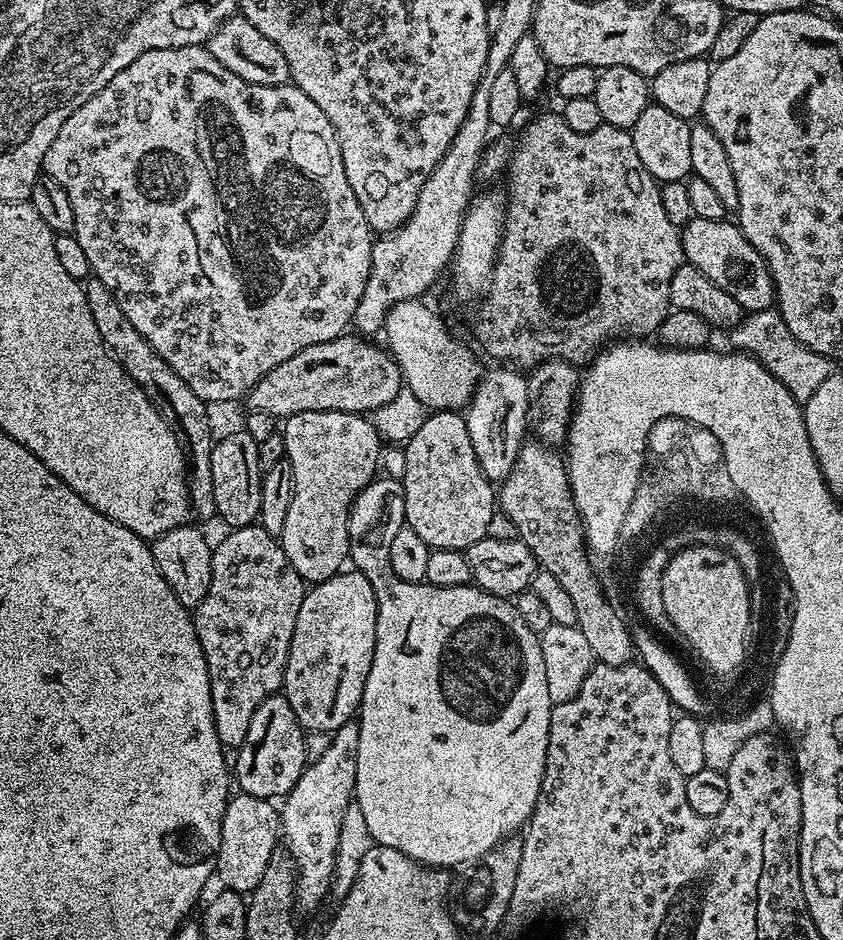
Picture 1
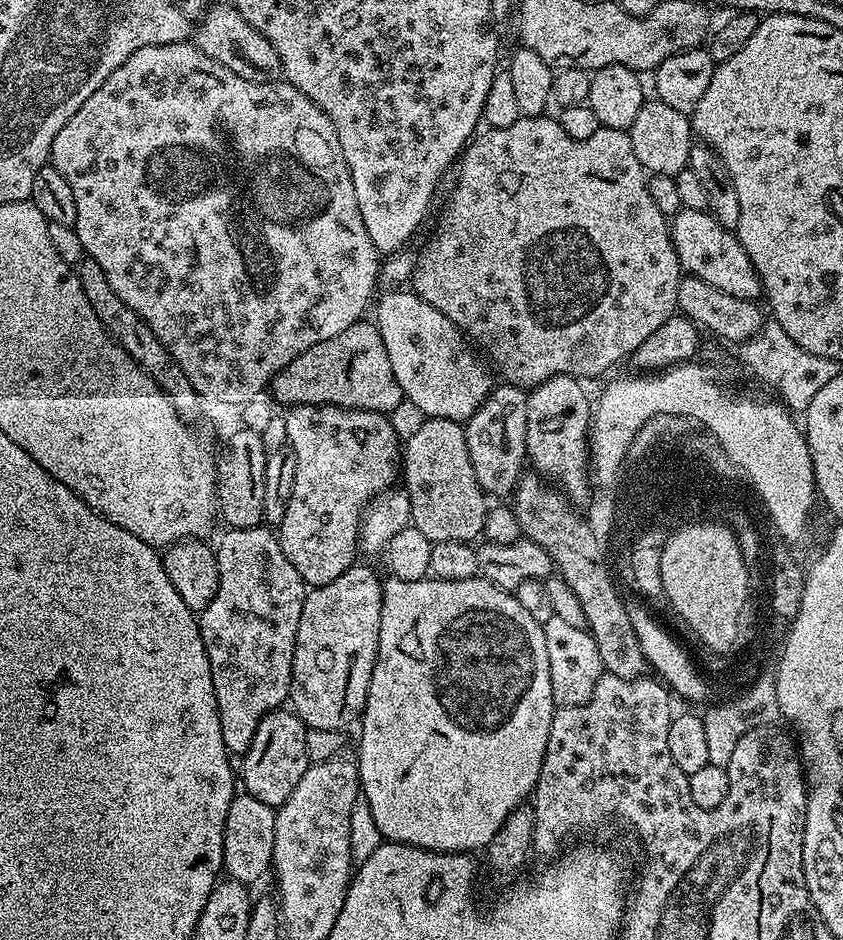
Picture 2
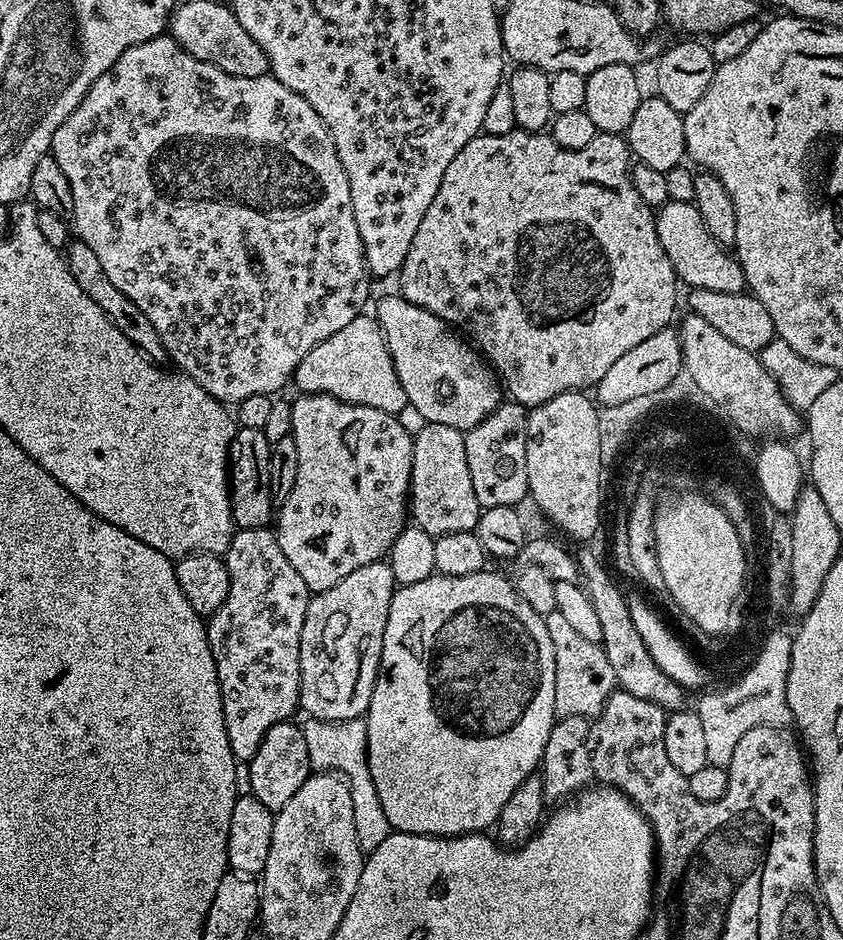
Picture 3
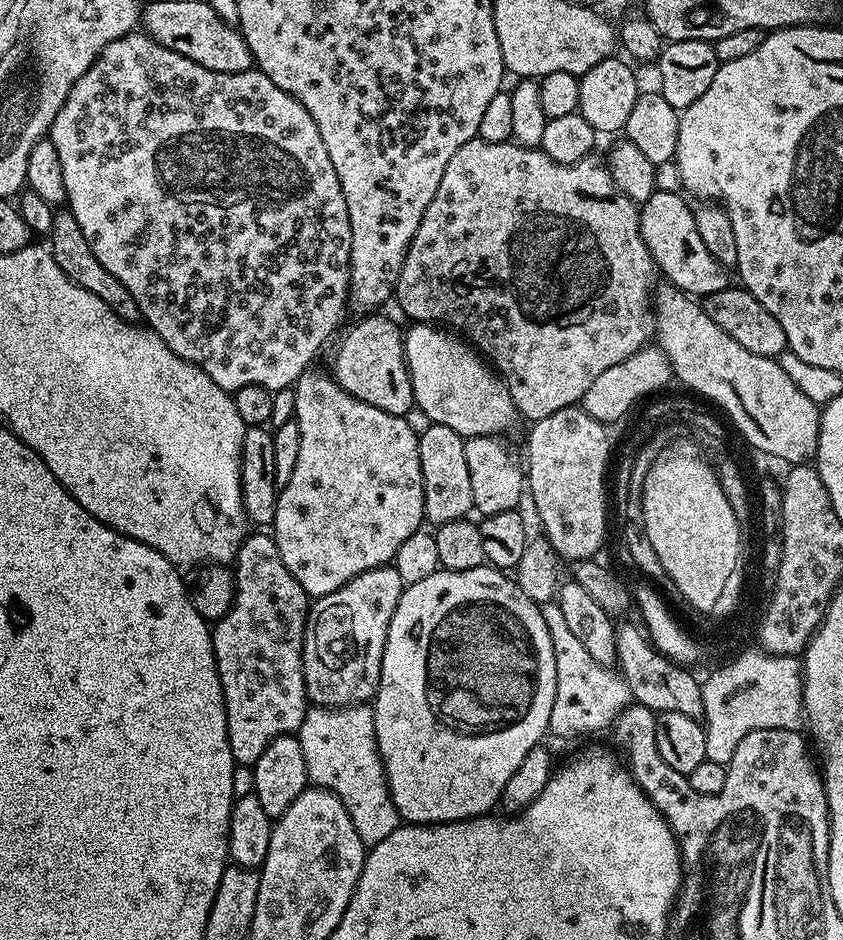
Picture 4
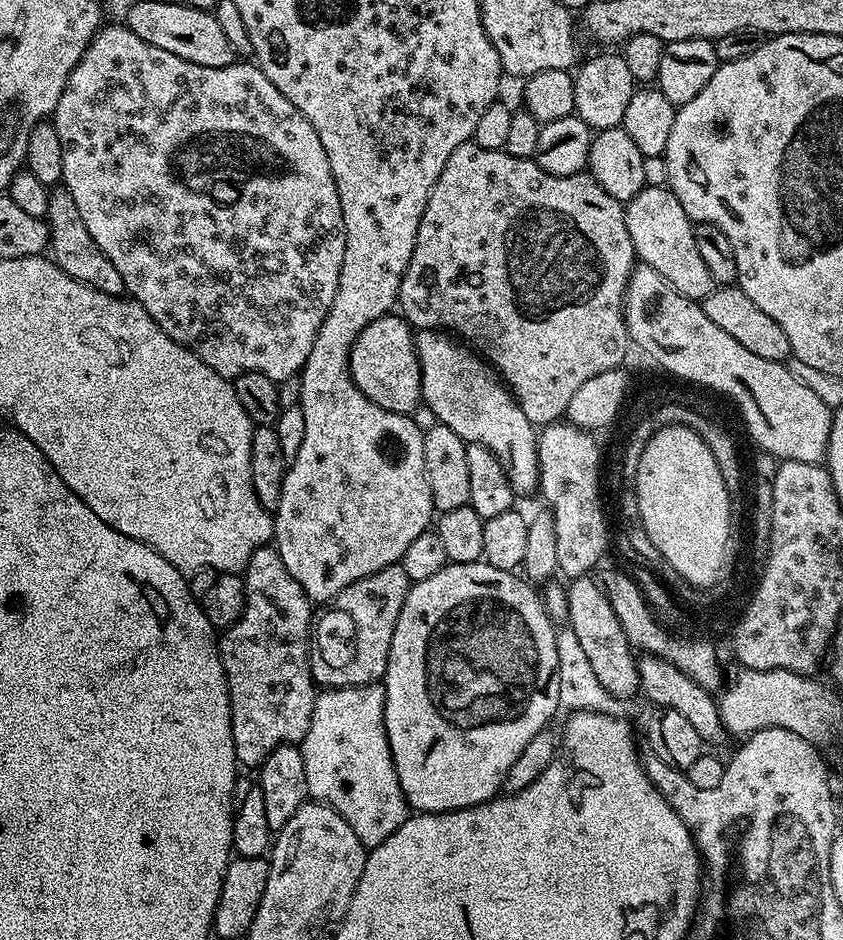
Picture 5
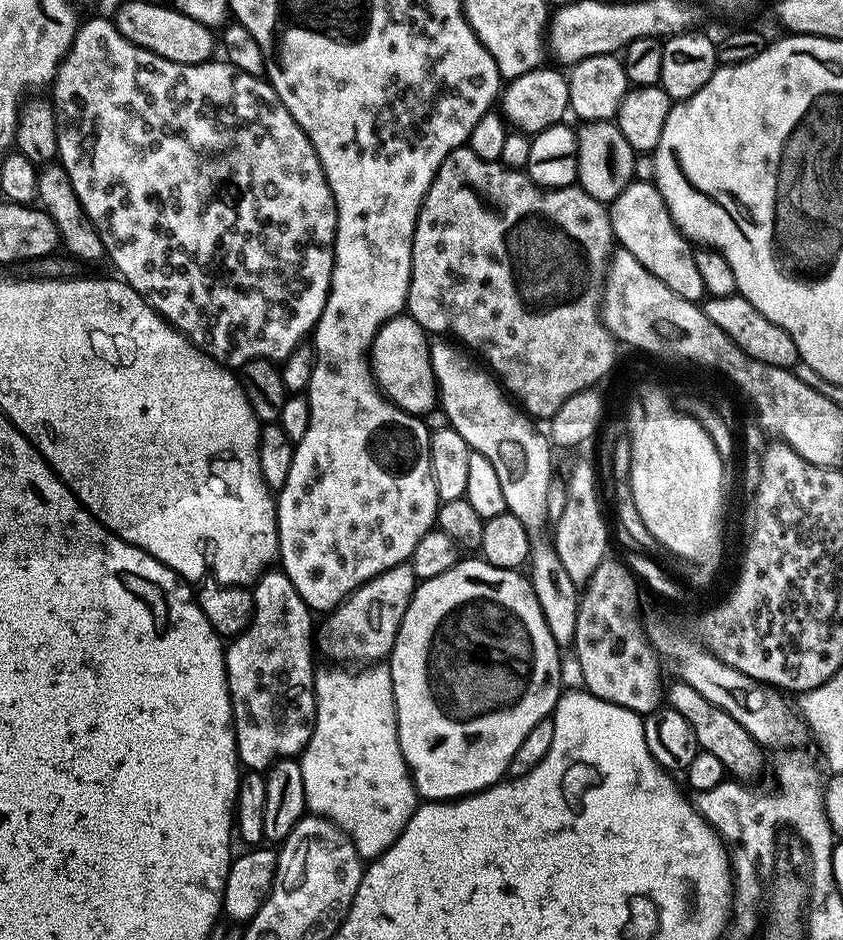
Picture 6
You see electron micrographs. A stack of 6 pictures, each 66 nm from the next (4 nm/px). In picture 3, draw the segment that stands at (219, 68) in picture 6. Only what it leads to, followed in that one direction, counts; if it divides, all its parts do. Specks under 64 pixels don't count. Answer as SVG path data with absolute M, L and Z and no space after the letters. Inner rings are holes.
M171 35L156 36L150 42L130 46L130 50L123 52L118 60L92 83L80 105L68 115L66 122L62 122L62 126L58 126L58 130L54 130L50 154L56 159L58 166L62 166L62 174L66 174L66 182L70 182L70 194L72 195L70 224L75 235L86 246L90 246L90 250L94 250L94 255L98 258L102 270L106 270L106 278L110 278L110 282L114 282L114 286L118 286L118 290L122 290L122 294L126 294L126 298L130 298L130 302L134 302L134 306L138 306L138 310L142 310L142 314L146 314L146 318L150 318L154 330L158 330L158 338L162 338L162 346L168 352L168 360L176 363L177 365L173 365L183 375L198 382L198 386L202 386L202 390L206 390L206 394L210 394L215 400L219 400L225 405L235 406L242 398L250 398L254 394L272 396L279 393L276 391L286 387L295 377L298 362L302 362L302 358L306 358L306 354L310 354L310 350L314 350L314 346L318 346L318 342L326 342L326 338L330 338L330 334L342 330L342 326L354 322L354 318L365 311L364 303L368 300L370 273L368 262L364 258L362 238L358 234L358 222L354 222L354 206L350 202L350 182L346 178L346 170L342 170L342 162L338 158L338 150L334 146L332 135L328 133L328 128L314 110L314 106L310 106L310 102L306 102L306 98L302 98L302 94L282 86L282 82L278 82L271 74L258 78L238 78L234 74L226 74L222 70L218 70L218 66L210 66L210 62L202 62L198 58L186 54L186 50L182 50L173 42Z

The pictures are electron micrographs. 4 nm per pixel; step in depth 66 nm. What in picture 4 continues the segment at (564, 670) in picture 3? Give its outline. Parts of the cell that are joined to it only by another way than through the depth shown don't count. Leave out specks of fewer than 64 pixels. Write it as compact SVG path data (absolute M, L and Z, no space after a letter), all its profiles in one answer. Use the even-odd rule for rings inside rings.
M559 601L542 604L540 613L550 630L555 658L555 698L550 710L549 733L560 738L574 738L579 732L609 729L622 709L633 703L624 677L588 653L586 646L567 625Z

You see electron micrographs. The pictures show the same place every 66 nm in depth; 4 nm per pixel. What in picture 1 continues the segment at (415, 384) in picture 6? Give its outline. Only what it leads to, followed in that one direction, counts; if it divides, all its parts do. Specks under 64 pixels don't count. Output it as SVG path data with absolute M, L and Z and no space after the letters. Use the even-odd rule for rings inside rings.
M345 334L330 342L318 342L318 346L306 346L306 350L298 350L294 358L286 358L270 370L248 391L247 407L253 412L265 412L277 418L287 418L303 412L359 412L375 413L376 409L389 404L402 390L400 367L391 355L376 342L361 338L356 334Z

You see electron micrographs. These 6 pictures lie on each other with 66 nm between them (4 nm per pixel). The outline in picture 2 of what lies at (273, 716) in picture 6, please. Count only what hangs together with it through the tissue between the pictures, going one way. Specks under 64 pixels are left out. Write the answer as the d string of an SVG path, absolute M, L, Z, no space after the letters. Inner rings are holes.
M271 527L228 528L225 533L220 544L215 545L216 561L218 562L218 594L214 594L214 602L210 602L210 606L206 606L206 610L199 613L198 619L202 642L206 646L206 654L210 658L210 674L214 678L214 698L218 702L218 718L222 722L222 742L226 742L229 753L242 754L250 746L250 742L254 738L254 730L258 730L258 722L262 722L262 718L266 714L275 712L289 699L288 691L292 685L292 663L298 634L298 618L302 618L306 585L304 579L298 574L298 570L294 570L294 566L290 566L290 558L286 558L280 545L280 537Z

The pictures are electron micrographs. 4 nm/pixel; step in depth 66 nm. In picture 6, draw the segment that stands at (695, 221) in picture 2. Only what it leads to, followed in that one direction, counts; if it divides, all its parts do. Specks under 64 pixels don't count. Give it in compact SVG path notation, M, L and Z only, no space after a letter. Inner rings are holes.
M633 179L632 183L626 186L626 190L618 194L618 198L610 201L608 217L612 222L615 243L623 251L634 254L634 258L638 258L638 262L642 262L642 266L646 266L646 270L650 270L650 274L658 278L658 282L666 282L666 286L670 286L674 294L687 300L700 302L705 299L702 273L694 262L693 245L676 227L655 183L647 184Z

